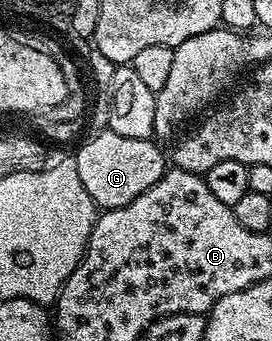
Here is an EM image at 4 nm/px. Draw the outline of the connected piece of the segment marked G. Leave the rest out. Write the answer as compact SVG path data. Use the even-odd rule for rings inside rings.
M109 129L99 131L89 136L91 139L73 156L76 161L76 173L80 173L80 181L84 181L84 189L88 189L88 197L92 197L95 205L102 209L123 207L140 193L152 189L156 181L168 170L168 159L162 156L162 151L154 139L137 139L136 137L120 137L120 133L112 133Z

